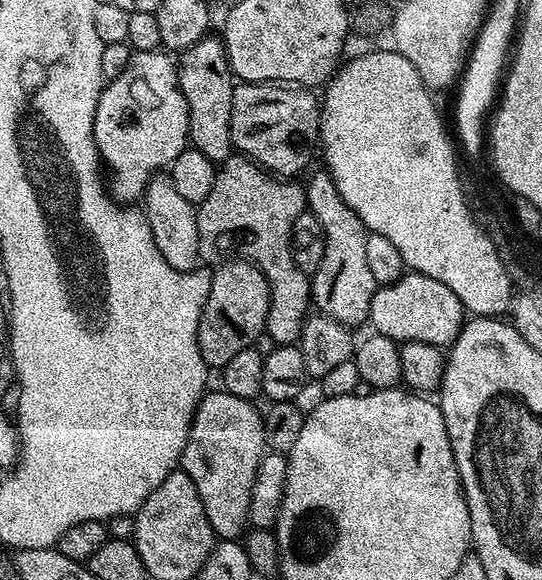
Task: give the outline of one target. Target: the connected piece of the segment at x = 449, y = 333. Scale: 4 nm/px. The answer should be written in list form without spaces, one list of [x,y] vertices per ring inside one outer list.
[[[406,273],[396,279],[394,283],[378,286],[377,292],[371,297],[368,322],[373,323],[372,330],[376,334],[394,339],[398,345],[411,341],[427,341],[427,345],[445,349],[456,341],[457,334],[461,332],[466,319],[467,312],[462,307],[459,297],[455,297],[455,293],[451,289],[447,289],[447,285],[443,285],[443,281],[435,281],[435,277],[426,275]]]

